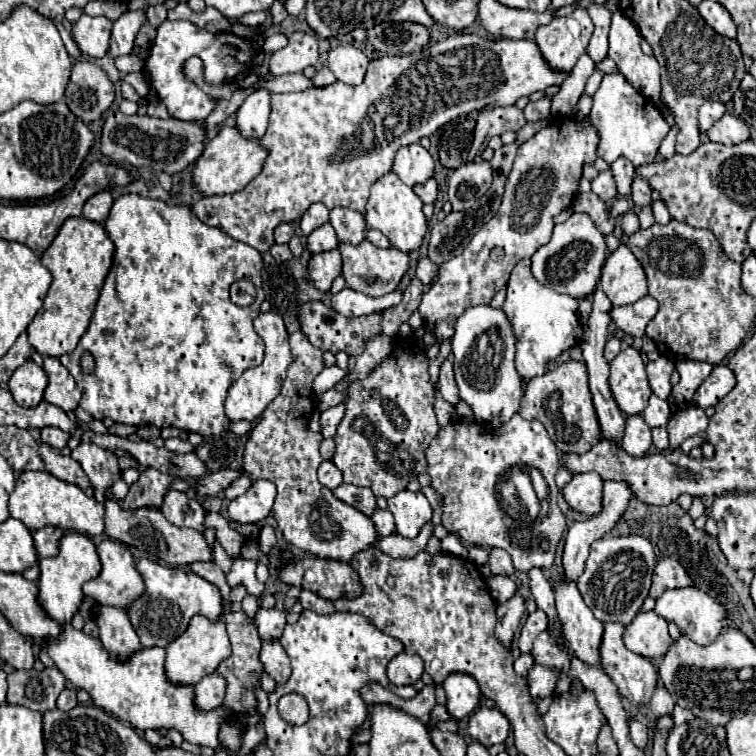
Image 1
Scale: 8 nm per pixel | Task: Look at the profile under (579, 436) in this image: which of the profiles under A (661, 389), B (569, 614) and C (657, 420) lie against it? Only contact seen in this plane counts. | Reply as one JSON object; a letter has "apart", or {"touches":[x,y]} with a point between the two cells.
{"A":"apart","B":"apart","C":"apart"}

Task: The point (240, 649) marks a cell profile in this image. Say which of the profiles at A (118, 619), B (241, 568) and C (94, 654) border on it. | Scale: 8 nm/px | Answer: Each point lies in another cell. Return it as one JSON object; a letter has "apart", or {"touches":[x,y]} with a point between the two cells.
{"A":"apart","B":{"touches":[243,586]},"C":{"touches":[226,709]}}

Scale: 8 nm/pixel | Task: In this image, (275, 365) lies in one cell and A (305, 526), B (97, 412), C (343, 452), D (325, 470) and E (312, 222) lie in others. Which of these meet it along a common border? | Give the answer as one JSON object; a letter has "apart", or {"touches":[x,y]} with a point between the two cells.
{"A":{"touches":[284,378]},"B":{"touches":[248,368]},"C":"apart","D":"apart","E":"apart"}

